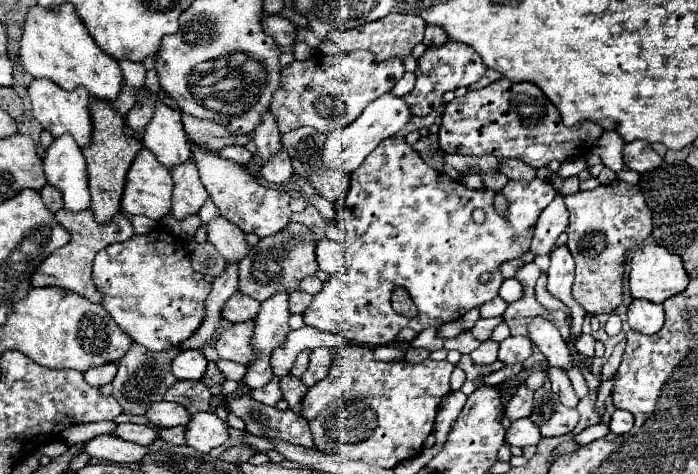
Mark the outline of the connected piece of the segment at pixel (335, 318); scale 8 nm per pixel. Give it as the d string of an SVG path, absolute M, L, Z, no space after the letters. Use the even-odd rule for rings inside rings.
M396 135L382 141L350 177L352 181L346 193L348 205L344 199L344 207L338 211L340 217L338 223L346 235L344 239L346 273L332 275L324 283L320 295L316 295L310 307L304 311L304 323L320 331L338 333L344 339L362 345L392 343L396 333L400 333L400 329L404 327L412 327L418 333L424 331L426 327L440 327L448 321L460 319L466 311L494 299L504 281L500 265L512 259L520 259L524 253L530 251L538 215L556 197L556 189L552 187L548 177L546 179L534 177L534 181L510 179L502 189L504 197L510 203L510 211L506 217L502 217L494 209L496 191L468 189L466 185L448 179L444 173L426 165L422 157L402 137ZM474 209L484 211L484 223L474 223L472 219ZM484 271L492 273L492 281L486 285L478 281L478 277ZM396 287L404 287L408 291L414 305L418 305L420 311L418 317L408 319L392 309L390 295Z

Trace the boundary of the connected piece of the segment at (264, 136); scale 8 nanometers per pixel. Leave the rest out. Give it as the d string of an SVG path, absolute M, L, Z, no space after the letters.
M266 113L262 117L260 125L252 133L252 139L256 139L258 155L262 157L262 161L268 161L274 153L278 153L278 149L280 149L280 131L276 127L276 119L272 117L272 113Z

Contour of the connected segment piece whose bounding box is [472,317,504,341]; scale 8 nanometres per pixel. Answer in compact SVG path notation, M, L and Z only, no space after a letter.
M494 317L494 319L480 319L474 327L472 327L472 335L478 339L478 341L486 341L490 339L492 331L496 325L500 325L504 319L502 317Z

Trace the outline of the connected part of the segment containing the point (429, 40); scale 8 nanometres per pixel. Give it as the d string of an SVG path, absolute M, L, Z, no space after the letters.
M426 25L426 31L424 31L426 45L442 45L446 39L448 39L448 35L438 25Z

